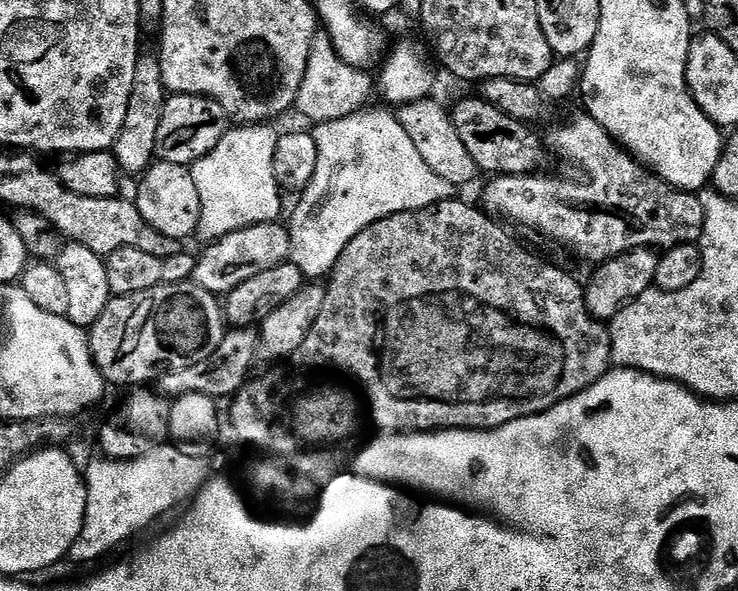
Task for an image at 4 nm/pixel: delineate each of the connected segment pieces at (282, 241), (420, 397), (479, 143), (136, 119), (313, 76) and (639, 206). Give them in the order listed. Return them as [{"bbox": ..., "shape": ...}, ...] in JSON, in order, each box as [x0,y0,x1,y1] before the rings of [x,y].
[{"bbox":[192,223,291,294],"shape":[[[283,223],[256,224],[226,234],[216,243],[209,243],[203,250],[205,252],[199,253],[196,261],[192,280],[208,292],[227,294],[234,290],[234,286],[242,286],[246,278],[254,278],[254,274],[262,274],[262,270],[270,270],[285,263],[289,259],[291,238],[288,236],[288,228]]]},{"bbox":[303,198,613,434],"shape":[[[459,198],[443,200],[422,210],[399,212],[366,226],[366,230],[359,232],[350,246],[342,250],[338,262],[332,267],[326,280],[325,301],[304,340],[303,353],[311,355],[313,360],[322,360],[326,366],[330,366],[334,360],[340,360],[340,364],[348,360],[348,372],[356,372],[356,376],[360,376],[356,384],[364,380],[364,384],[372,384],[372,388],[376,388],[376,416],[380,416],[380,420],[388,416],[388,434],[435,432],[446,428],[487,430],[506,426],[518,418],[536,416],[558,406],[598,382],[598,378],[602,378],[613,367],[612,333],[588,312],[582,284],[570,273],[552,264],[543,264],[534,253],[527,252],[502,225],[495,222],[488,212],[479,207],[471,208]]]},{"bbox":[451,97,546,176],"shape":[[[483,97],[466,98],[460,101],[451,111],[452,122],[462,139],[465,148],[476,162],[479,171],[490,172],[489,175],[521,176],[535,173],[538,165],[546,153],[542,140],[533,133],[535,132],[529,125],[524,125],[520,120],[510,118],[494,106],[490,106]]]},{"bbox":[114,51,169,174],"shape":[[[141,51],[138,62],[134,66],[134,90],[130,90],[126,122],[122,122],[122,130],[114,145],[114,155],[116,161],[120,163],[121,173],[143,174],[152,167],[156,160],[158,126],[162,126],[164,101],[168,99],[169,95],[168,89],[162,82],[162,66],[159,55],[155,51]]]},{"bbox":[295,30,372,124],"shape":[[[326,30],[317,31],[306,76],[296,99],[295,111],[312,120],[311,123],[314,124],[348,117],[367,103],[365,100],[372,90],[372,80],[368,74],[365,69],[348,64],[337,54],[332,38]]]},{"bbox":[553,110,706,260],"shape":[[[583,110],[577,112],[577,116],[569,118],[568,124],[555,129],[553,135],[558,143],[566,146],[565,161],[572,156],[580,156],[580,160],[584,160],[584,200],[592,200],[592,204],[584,204],[584,216],[580,216],[580,220],[596,220],[596,232],[592,232],[592,236],[600,236],[600,244],[604,244],[604,248],[600,248],[600,256],[612,260],[638,248],[667,250],[683,244],[699,245],[704,239],[706,222],[699,195],[667,184],[661,176],[648,171],[631,152],[625,152],[594,117]]]}]

